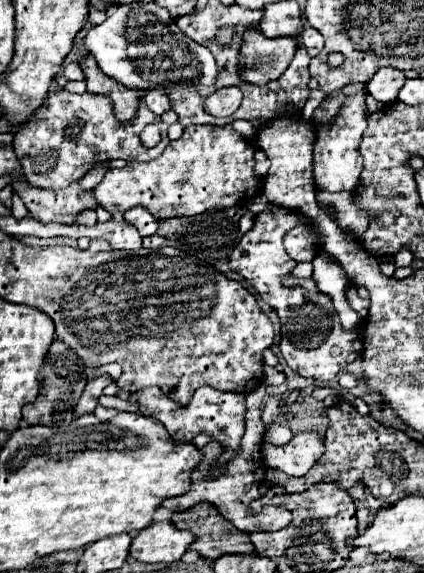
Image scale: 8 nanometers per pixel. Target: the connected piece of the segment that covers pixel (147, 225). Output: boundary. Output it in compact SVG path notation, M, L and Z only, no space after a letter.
M131 208L131 210L123 212L123 218L129 224L133 224L141 236L153 236L159 226L159 222L145 208Z

